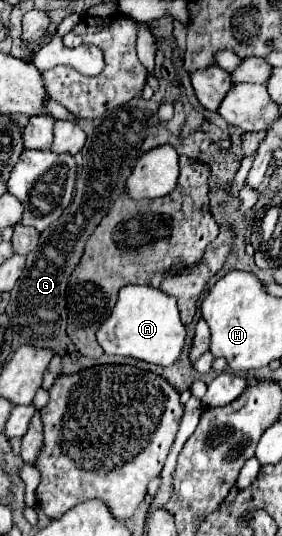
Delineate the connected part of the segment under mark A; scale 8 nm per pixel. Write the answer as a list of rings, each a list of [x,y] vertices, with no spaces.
[[[126,285],[120,289],[112,315],[96,331],[96,339],[106,355],[124,355],[166,367],[180,357],[186,329],[178,317],[176,299],[172,295],[150,285]]]

